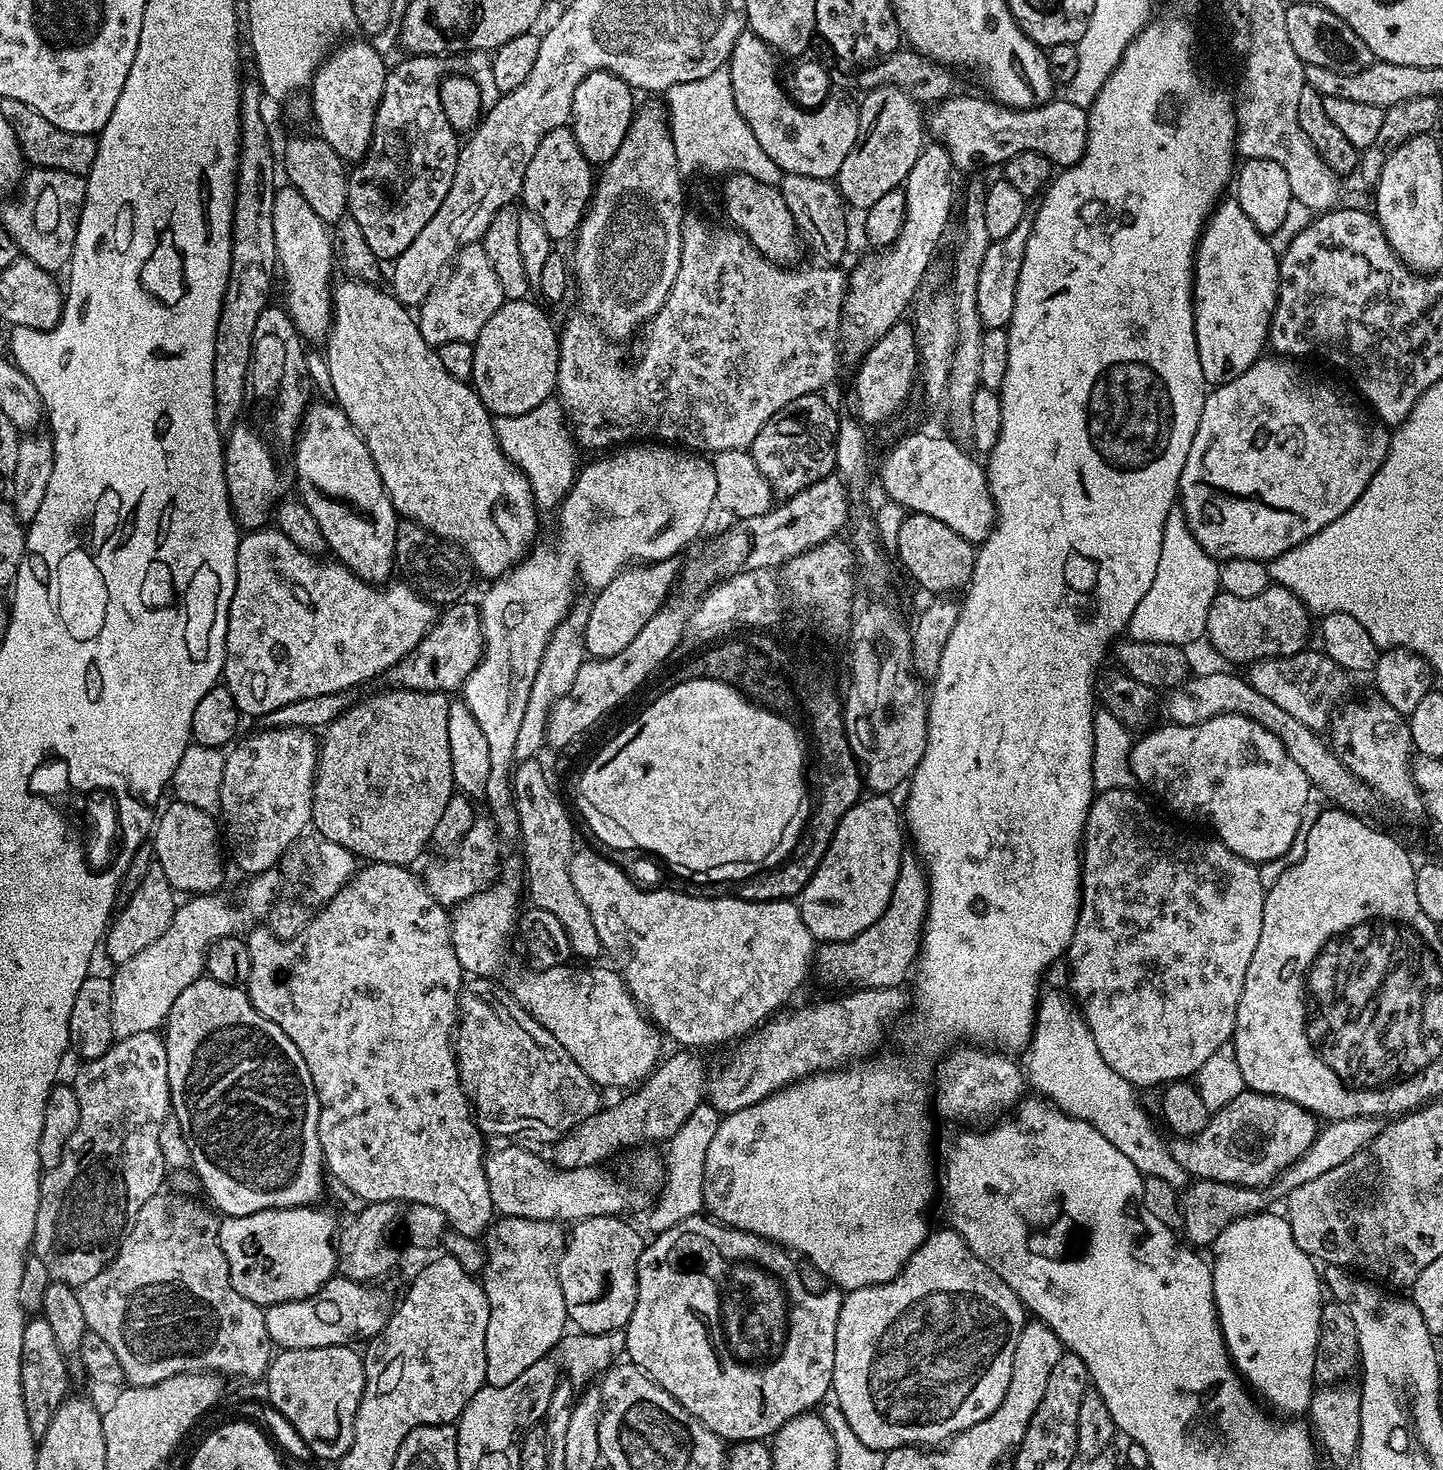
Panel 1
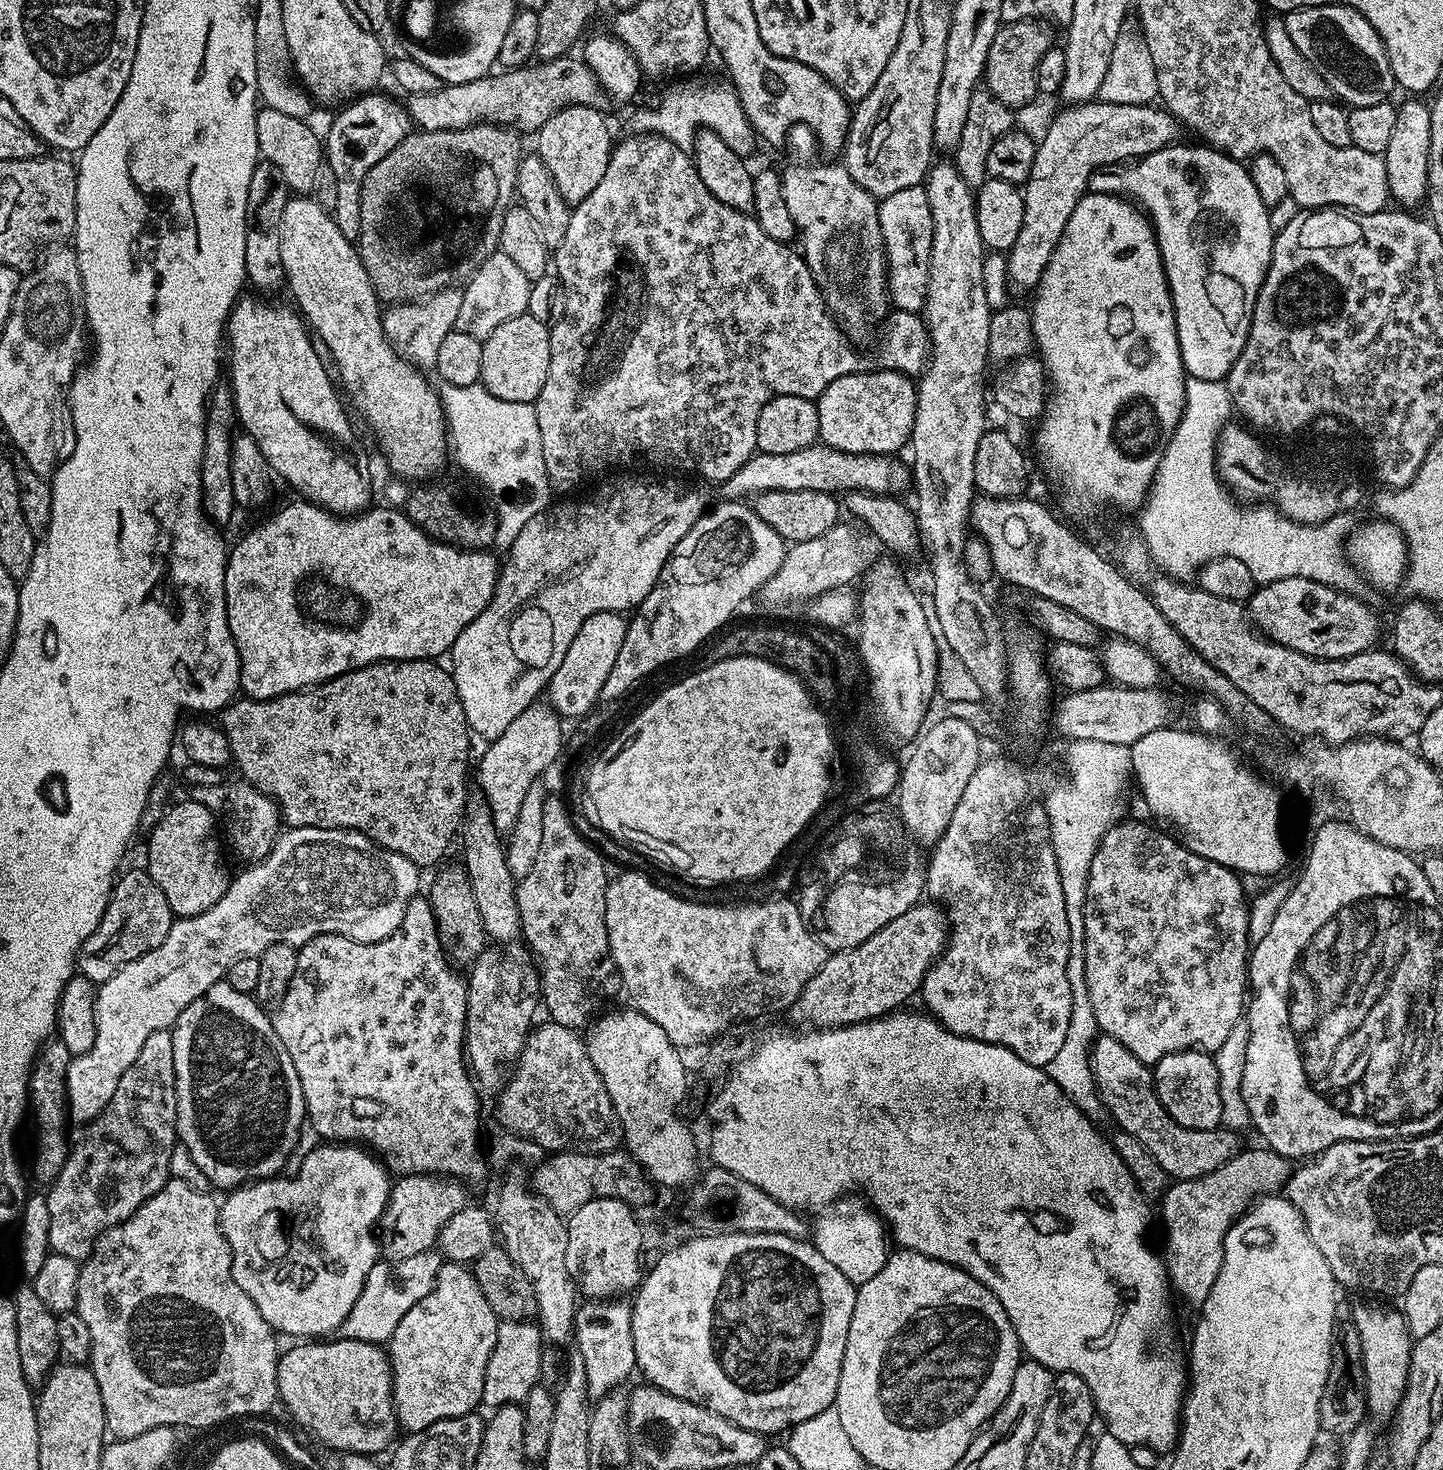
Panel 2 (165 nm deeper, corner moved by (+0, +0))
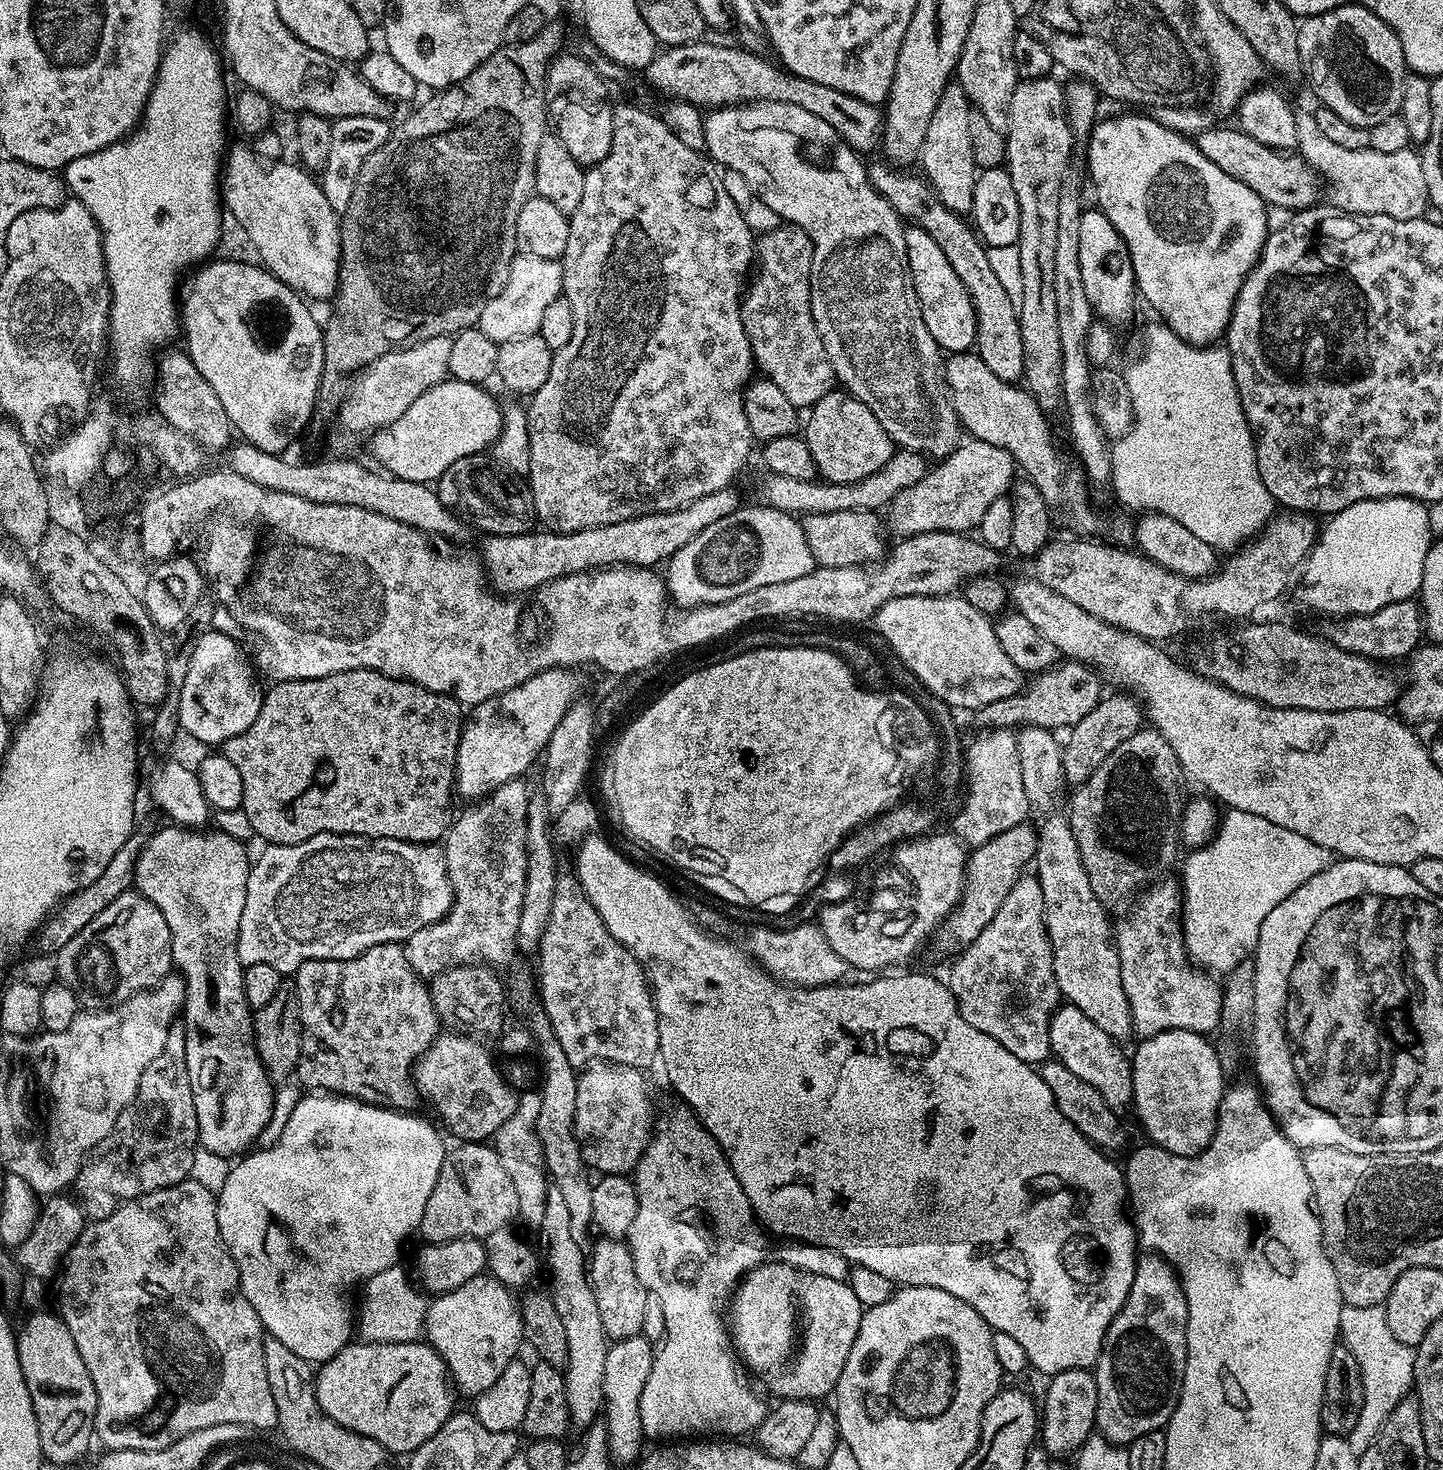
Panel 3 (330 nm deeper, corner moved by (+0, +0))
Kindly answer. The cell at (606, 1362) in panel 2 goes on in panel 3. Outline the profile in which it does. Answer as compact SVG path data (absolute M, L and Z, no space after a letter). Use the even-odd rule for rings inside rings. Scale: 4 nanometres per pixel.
M600 1236L590 1249L587 1274L593 1288L594 1302L598 1302L598 1315L602 1318L602 1326L609 1341L641 1335L650 1293L642 1286L634 1270L634 1258L627 1243L620 1238Z

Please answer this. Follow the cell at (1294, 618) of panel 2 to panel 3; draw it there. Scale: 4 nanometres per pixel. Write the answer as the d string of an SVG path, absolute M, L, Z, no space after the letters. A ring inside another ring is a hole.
M1415 599L1390 602L1390 606L1382 606L1382 610L1374 610L1374 614L1336 618L1331 624L1330 639L1334 646L1381 662L1396 662L1392 660L1400 659L1403 661L1421 647L1426 636L1424 614Z

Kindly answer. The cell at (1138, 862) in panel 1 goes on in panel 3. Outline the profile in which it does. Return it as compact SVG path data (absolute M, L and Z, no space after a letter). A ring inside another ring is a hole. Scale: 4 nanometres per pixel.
M1161 878L1155 884L1149 884L1144 894L1148 896L1141 895L1131 905L1132 913L1122 917L1120 925L1117 923L1114 928L1114 939L1122 970L1122 990L1126 990L1126 1002L1130 1002L1133 1033L1140 1038L1162 1034L1166 1030L1190 1030L1212 1034L1212 1031L1220 1028L1224 997L1221 985L1215 975L1209 974L1189 959L1184 947L1184 933L1181 931L1181 885L1175 879L1168 879Z

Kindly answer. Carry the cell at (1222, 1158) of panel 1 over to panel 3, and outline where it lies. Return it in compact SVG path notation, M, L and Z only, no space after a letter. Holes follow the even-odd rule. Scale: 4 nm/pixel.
M1064 1002L1056 1009L1050 1018L1050 1046L1052 1056L1061 1060L1066 1070L1078 1074L1078 1078L1082 1078L1085 1082L1090 1082L1090 1086L1094 1086L1094 1090L1098 1090L1098 1094L1106 1098L1111 1108L1123 1110L1132 1104L1132 1062L1129 1053L1127 1051L1124 1053L1120 1049L1123 1047L1110 1034L1106 1034L1106 1030L1102 1030L1095 1022L1090 1022L1090 1018L1086 1018L1086 1014L1078 1010L1078 1006Z

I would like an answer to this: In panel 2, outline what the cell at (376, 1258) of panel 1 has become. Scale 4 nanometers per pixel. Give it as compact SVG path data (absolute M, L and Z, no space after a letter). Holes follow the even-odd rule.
M400 1176L393 1183L388 1198L388 1205L384 1207L384 1213L380 1216L378 1225L378 1245L385 1261L391 1262L402 1258L414 1258L414 1254L431 1252L437 1247L442 1226L454 1218L469 1203L468 1196L464 1193L465 1185L455 1178L442 1176Z

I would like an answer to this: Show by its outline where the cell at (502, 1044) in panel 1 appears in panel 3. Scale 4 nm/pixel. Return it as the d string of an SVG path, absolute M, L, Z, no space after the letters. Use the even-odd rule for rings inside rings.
M593 1062L579 1073L576 1082L576 1137L589 1169L597 1168L597 1173L609 1176L631 1173L648 1147L654 1119L644 1075L639 1068L607 1062Z

